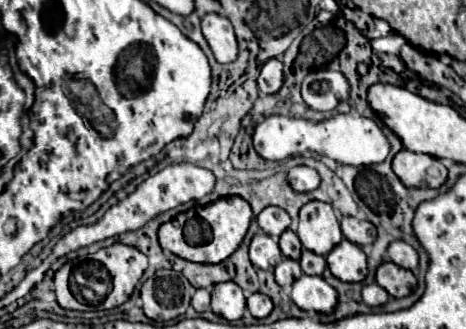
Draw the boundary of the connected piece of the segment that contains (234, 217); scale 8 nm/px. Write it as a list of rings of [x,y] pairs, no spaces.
[[[240,196],[218,198],[206,206],[192,206],[186,212],[180,212],[174,220],[162,224],[158,228],[158,242],[164,250],[202,264],[218,264],[226,260],[242,242],[252,220],[250,204]]]

